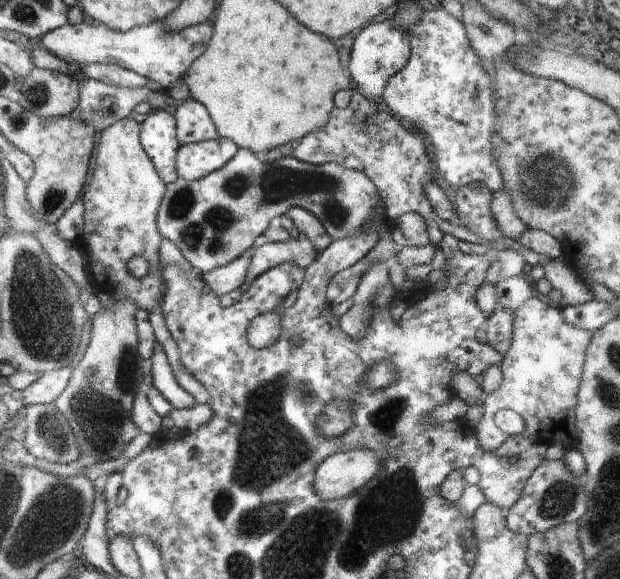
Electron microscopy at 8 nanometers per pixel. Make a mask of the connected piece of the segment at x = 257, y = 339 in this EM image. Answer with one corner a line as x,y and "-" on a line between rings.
268,312
256,316
247,329
247,340
252,347
270,348
279,339
281,317
279,312

